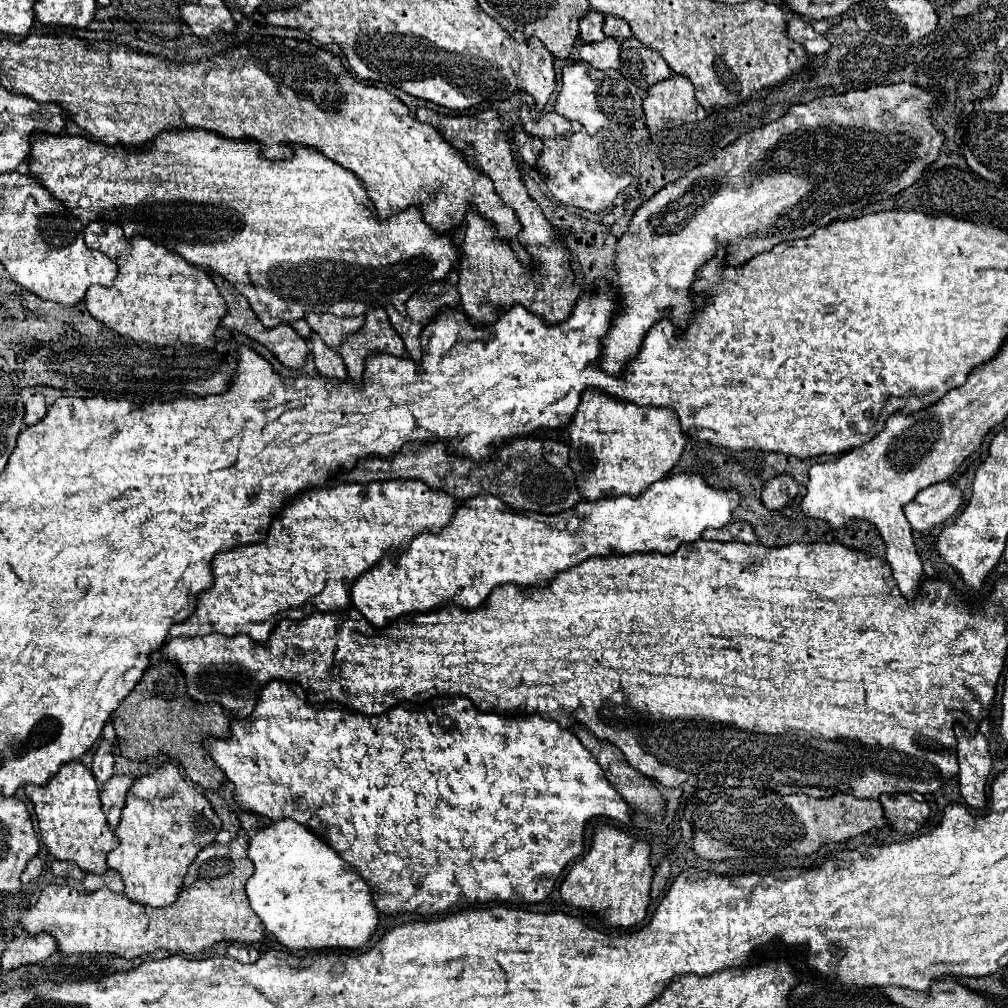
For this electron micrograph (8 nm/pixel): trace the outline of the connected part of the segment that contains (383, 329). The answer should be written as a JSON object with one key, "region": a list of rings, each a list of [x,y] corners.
{"region":[[[374,308],[374,312],[368,312],[364,326],[356,334],[350,334],[338,350],[348,368],[348,378],[354,380],[356,384],[362,384],[364,360],[370,354],[392,354],[392,356],[406,354],[402,338],[396,336],[382,308]]]}

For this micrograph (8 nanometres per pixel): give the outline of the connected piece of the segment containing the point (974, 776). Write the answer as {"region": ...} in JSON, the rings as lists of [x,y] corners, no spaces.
{"region":[[[956,724],[958,740],[958,762],[960,762],[960,792],[970,808],[986,808],[986,780],[992,768],[992,758],[988,752],[988,742],[982,734],[970,736],[964,726]]]}

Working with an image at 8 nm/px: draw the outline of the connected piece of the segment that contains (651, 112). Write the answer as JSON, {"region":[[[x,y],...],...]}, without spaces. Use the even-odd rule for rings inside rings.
{"region":[[[672,74],[672,78],[664,80],[662,84],[654,84],[654,88],[648,90],[648,96],[644,100],[644,122],[652,134],[676,128],[684,122],[700,122],[704,118],[706,118],[706,110],[696,102],[694,86],[690,84],[690,80],[678,74]]]}

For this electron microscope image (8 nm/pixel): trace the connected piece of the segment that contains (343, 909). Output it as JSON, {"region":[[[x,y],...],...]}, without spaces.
{"region":[[[296,820],[272,822],[250,838],[248,856],[254,862],[254,874],[246,882],[250,906],[262,920],[264,928],[288,950],[322,950],[322,948],[362,948],[378,928],[378,910],[372,902],[370,886],[358,876],[356,868],[346,864],[334,848],[314,836]]]}

